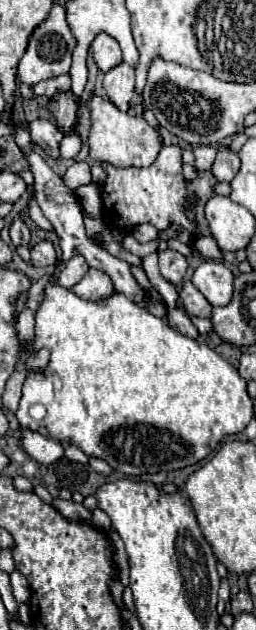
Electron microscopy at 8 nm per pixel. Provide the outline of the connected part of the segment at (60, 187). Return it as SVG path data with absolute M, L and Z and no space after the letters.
M25 151L25 159L27 159L29 171L33 173L33 179L35 179L33 189L35 189L35 193L37 193L37 203L39 203L39 207L43 209L43 215L45 215L45 217L51 221L51 225L55 227L55 233L57 233L57 237L59 237L61 257L67 261L67 259L71 259L73 255L79 255L79 253L81 253L81 255L87 259L89 267L101 269L101 271L105 271L105 273L111 277L111 281L113 281L113 285L115 285L115 289L117 289L119 293L127 295L127 297L129 297L131 301L135 301L135 303L141 301L141 299L143 299L143 289L141 289L141 285L135 281L135 277L131 275L129 265L127 265L125 261L109 255L103 247L99 247L97 243L93 243L93 241L85 235L83 211L81 211L75 195L71 193L71 189L63 183L63 179L53 173L53 169L43 161L43 157L41 157L39 153L35 153L35 151Z

